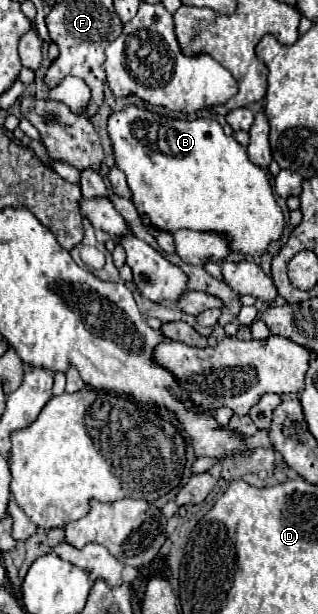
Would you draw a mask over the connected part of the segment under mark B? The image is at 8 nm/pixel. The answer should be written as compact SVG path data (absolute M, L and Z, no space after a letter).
M127 107L125 111L113 113L109 117L107 131L113 143L115 165L127 175L133 205L137 207L139 215L149 217L153 227L159 231L193 229L223 233L233 253L249 257L265 255L269 243L281 239L285 217L273 197L267 171L251 163L247 149L235 137L227 137L215 119L171 119L159 117L139 107Z

